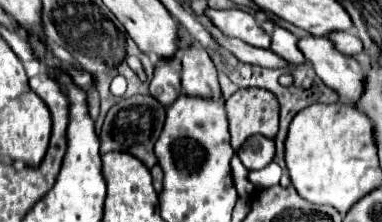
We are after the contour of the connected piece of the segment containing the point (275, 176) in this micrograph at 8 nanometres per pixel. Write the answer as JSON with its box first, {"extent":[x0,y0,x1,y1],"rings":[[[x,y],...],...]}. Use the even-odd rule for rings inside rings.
{"extent":[248,162,282,188],"rings":[[[272,162],[270,166],[266,166],[262,170],[256,170],[256,172],[250,172],[248,174],[248,178],[250,178],[252,184],[264,186],[264,188],[278,184],[280,182],[280,176],[282,176],[282,168],[276,162]]]}

